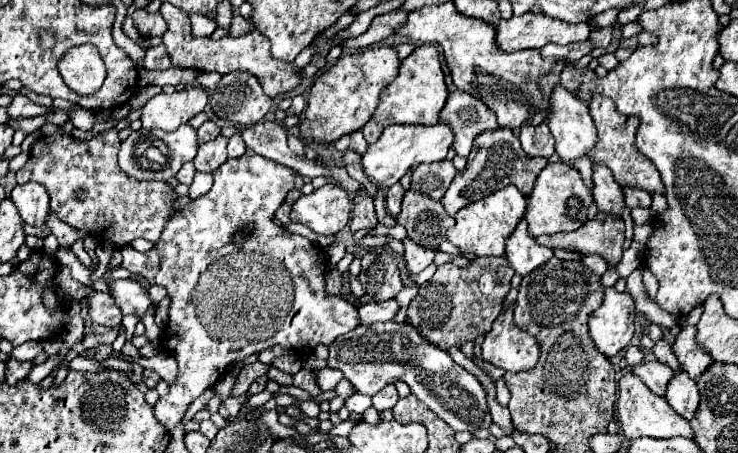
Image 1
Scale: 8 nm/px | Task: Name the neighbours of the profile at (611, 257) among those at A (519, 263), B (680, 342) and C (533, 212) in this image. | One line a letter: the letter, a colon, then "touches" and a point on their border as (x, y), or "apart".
A: touches (542, 244)
B: apart
C: touches (562, 232)

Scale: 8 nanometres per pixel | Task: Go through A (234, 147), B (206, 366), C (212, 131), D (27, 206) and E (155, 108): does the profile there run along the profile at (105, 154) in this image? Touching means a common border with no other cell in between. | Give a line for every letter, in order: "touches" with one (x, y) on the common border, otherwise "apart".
A: apart
B: touches (165, 226)
C: apart
D: touches (43, 186)
E: apart

